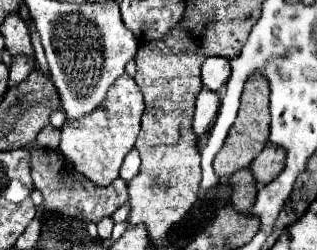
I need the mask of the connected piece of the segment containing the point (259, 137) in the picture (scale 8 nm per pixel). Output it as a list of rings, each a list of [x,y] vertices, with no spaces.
[[[255,72],[245,82],[239,116],[237,116],[233,128],[229,130],[229,136],[227,136],[221,152],[215,156],[213,166],[215,166],[217,176],[231,176],[241,168],[247,168],[251,164],[251,160],[255,160],[255,156],[265,148],[265,142],[269,140],[269,122],[271,122],[271,114],[269,114],[269,82],[259,72]]]

